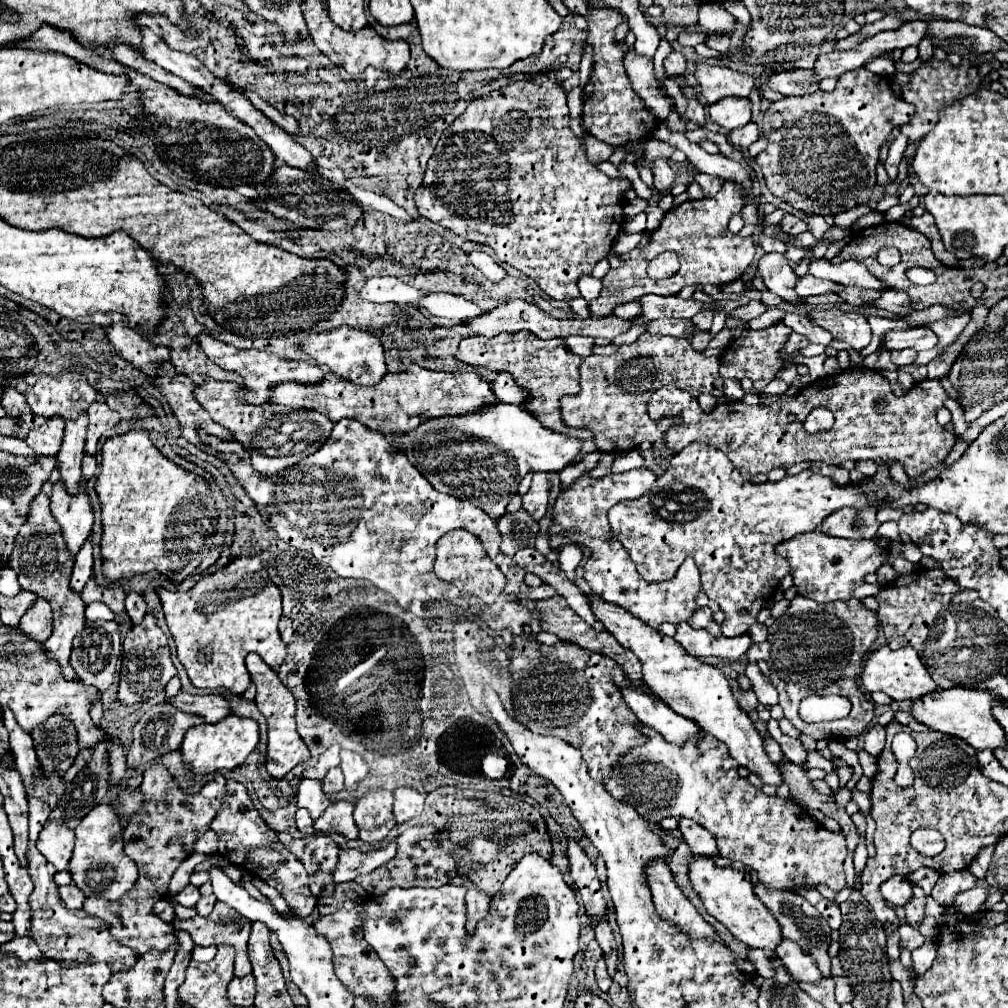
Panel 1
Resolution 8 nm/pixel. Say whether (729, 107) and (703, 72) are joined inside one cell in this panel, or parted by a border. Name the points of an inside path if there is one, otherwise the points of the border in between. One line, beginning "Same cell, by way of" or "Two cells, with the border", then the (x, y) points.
Two cells, with the border (707, 106), (715, 104), (716, 102), (719, 102), (720, 100), (723, 100), (727, 97), (749, 99)

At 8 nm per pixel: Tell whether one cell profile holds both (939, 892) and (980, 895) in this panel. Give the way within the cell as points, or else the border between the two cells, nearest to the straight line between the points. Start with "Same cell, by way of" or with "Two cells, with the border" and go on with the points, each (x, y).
Two cells, with the border (950, 905), (952, 903), (952, 900), (954, 900), (954, 898), (958, 894), (971, 890), (976, 886)

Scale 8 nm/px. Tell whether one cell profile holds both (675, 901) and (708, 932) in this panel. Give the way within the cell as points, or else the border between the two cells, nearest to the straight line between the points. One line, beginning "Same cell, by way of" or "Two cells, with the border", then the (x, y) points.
Same cell, by way of (691, 916)

